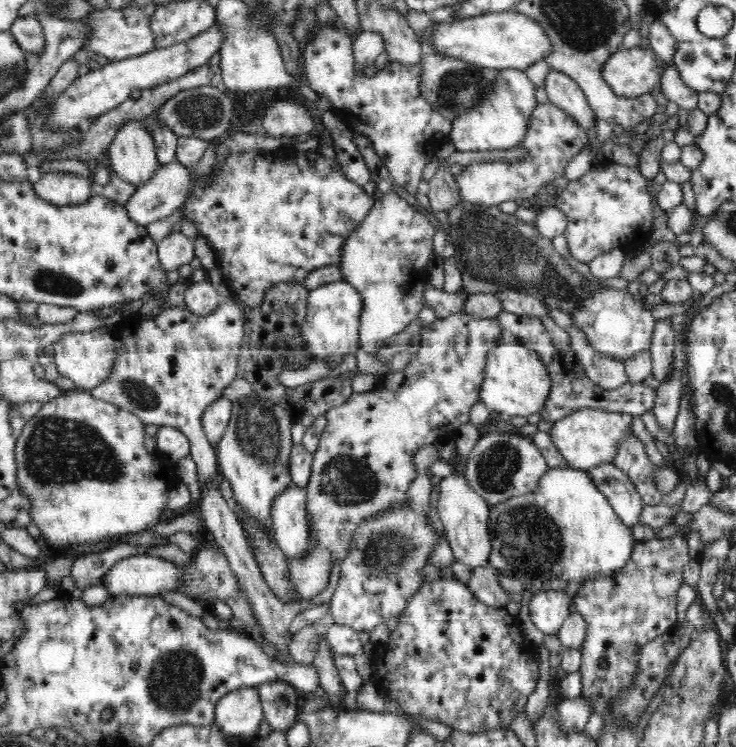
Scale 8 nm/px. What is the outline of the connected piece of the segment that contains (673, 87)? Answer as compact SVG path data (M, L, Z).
M671 64L661 74L660 89L665 98L676 102L678 108L692 110L698 106L698 91L691 89L682 81L680 71Z

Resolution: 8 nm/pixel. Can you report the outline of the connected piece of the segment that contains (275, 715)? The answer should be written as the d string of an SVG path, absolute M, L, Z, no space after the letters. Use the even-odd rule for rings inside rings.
M284 681L260 684L257 688L264 718L272 729L286 731L298 718L298 690Z

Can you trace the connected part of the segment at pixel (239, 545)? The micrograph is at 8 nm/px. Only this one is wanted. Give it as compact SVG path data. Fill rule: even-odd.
M219 475L203 486L205 493L200 501L200 513L203 517L203 531L212 536L214 542L222 549L222 553L226 555L226 559L228 559L228 563L230 563L230 569L234 570L234 573L236 573L238 583L240 583L240 587L242 587L242 591L244 591L247 597L247 602L249 602L252 607L252 613L256 615L256 619L258 619L258 623L260 623L260 629L262 629L262 634L260 635L262 635L262 639L266 640L266 642L270 642L276 650L278 649L281 654L286 655L287 644L292 638L288 629L294 617L306 609L316 608L316 606L329 604L332 601L332 596L334 596L334 591L339 580L340 562L336 561L333 564L332 570L330 570L330 582L328 582L328 586L320 592L321 594L313 596L310 599L297 601L293 604L281 602L267 585L266 579L254 558L244 528L240 525L236 513L232 511L231 502L226 502L222 497L222 493L220 493L220 483L221 477Z

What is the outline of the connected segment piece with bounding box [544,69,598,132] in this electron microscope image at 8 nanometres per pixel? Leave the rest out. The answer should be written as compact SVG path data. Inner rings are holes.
M550 69L544 86L548 100L566 114L570 114L570 119L574 119L584 131L590 131L597 124L596 112L588 104L579 84L570 76Z

